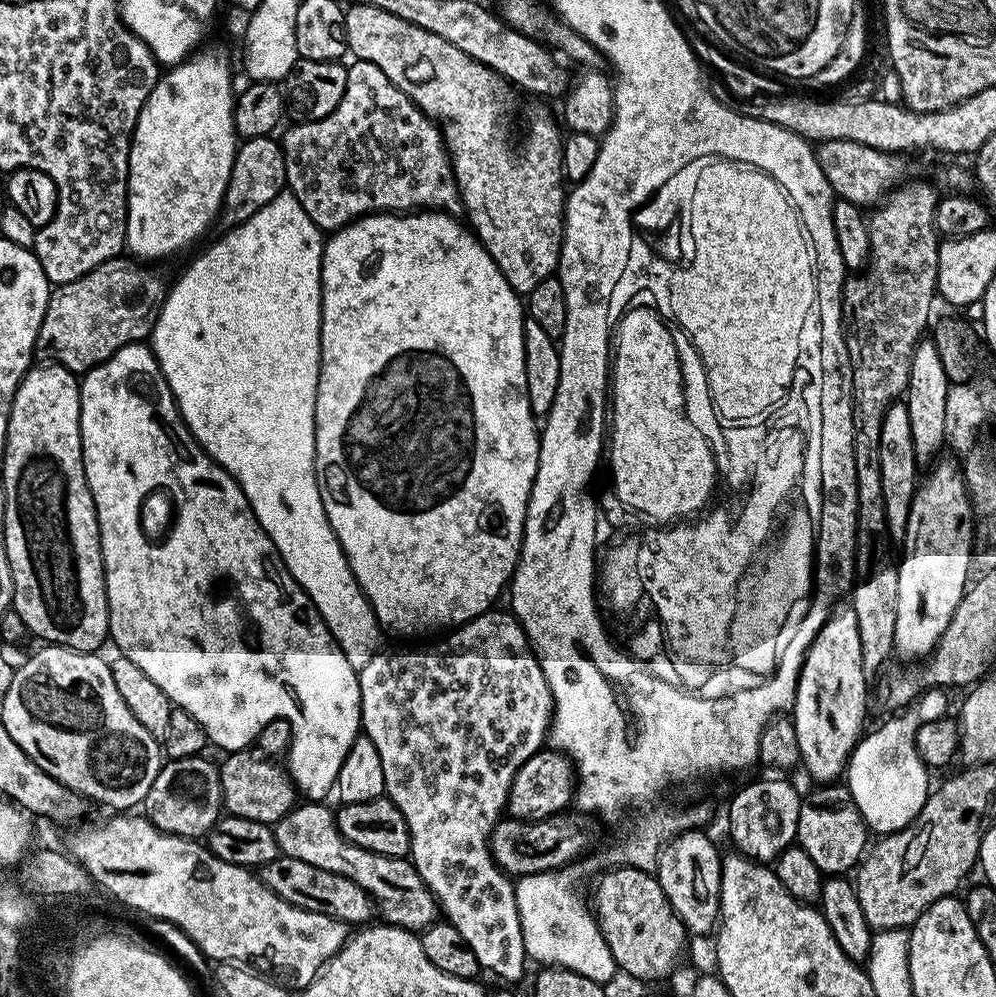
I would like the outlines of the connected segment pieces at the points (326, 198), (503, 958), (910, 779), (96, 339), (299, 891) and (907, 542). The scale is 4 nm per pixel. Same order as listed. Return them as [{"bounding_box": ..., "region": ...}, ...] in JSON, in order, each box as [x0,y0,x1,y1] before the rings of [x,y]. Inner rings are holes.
[{"bounding_box":[282,60,461,233],"region":[[[365,60],[347,65],[348,77],[342,102],[321,120],[296,122],[293,128],[285,127],[282,135],[286,162],[286,188],[302,202],[302,210],[325,233],[344,228],[361,216],[373,212],[411,214],[420,209],[456,214],[461,211],[460,191],[452,173],[452,162],[436,121],[431,120],[378,66]]]},{"bounding_box":[359,611,552,980],"region":[[[511,611],[483,612],[478,618],[461,624],[459,628],[449,631],[437,644],[428,644],[425,648],[400,648],[397,652],[377,651],[366,666],[359,669],[360,677],[360,722],[363,735],[374,742],[378,749],[378,758],[382,758],[382,778],[387,798],[402,812],[410,833],[410,859],[422,882],[436,895],[436,902],[443,919],[466,938],[470,950],[474,950],[474,958],[478,958],[481,969],[485,973],[493,972],[504,980],[520,980],[524,976],[524,943],[522,942],[522,926],[518,918],[518,902],[516,901],[516,885],[508,873],[496,865],[492,852],[488,848],[488,840],[492,837],[494,826],[505,815],[508,795],[512,789],[514,776],[528,758],[541,751],[548,740],[548,725],[552,722],[552,695],[546,682],[546,674],[542,674],[542,666],[532,652],[528,643],[528,635],[524,627]]]},{"bounding_box":[845,715,932,836],"region":[[[891,715],[884,724],[867,731],[856,744],[845,768],[848,792],[869,831],[878,836],[904,829],[921,812],[932,789],[928,778],[930,770],[922,763],[916,748],[916,734],[921,725],[911,718],[900,718]]]},{"bounding_box":[35,258,166,374],"region":[[[132,258],[124,259],[102,262],[82,278],[51,289],[48,309],[42,318],[42,326],[36,339],[35,355],[41,361],[60,364],[71,372],[83,374],[88,369],[106,362],[122,346],[138,344],[151,337],[152,327],[156,325],[160,308],[164,304],[166,283],[164,284],[163,278],[152,269],[155,267],[141,266]]]},{"bounding_box":[258,856,374,926],"region":[[[276,856],[270,862],[260,865],[258,875],[263,884],[278,898],[290,902],[290,906],[298,906],[307,912],[326,914],[349,926],[364,926],[374,916],[372,899],[350,878],[342,878],[342,874],[330,874],[330,870],[318,870],[318,866],[310,866],[310,862],[302,862],[298,858]]]},{"bounding_box":[894,459,974,662],"region":[[[937,459],[919,481],[902,541],[904,557],[898,560],[898,622],[894,622],[894,646],[895,655],[904,662],[920,662],[931,656],[938,638],[946,634],[946,626],[950,626],[950,618],[954,618],[954,610],[970,584],[968,567],[972,564],[974,541],[972,504],[964,488],[961,465],[944,459]]]}]

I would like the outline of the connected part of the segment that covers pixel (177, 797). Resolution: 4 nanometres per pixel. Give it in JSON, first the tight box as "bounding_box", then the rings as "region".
{"bounding_box":[142,754,224,840],"region":[[[201,754],[177,760],[165,759],[161,763],[158,778],[154,778],[142,805],[143,815],[158,831],[187,840],[200,840],[207,837],[208,831],[220,819],[224,807],[220,770],[206,757]]]}

